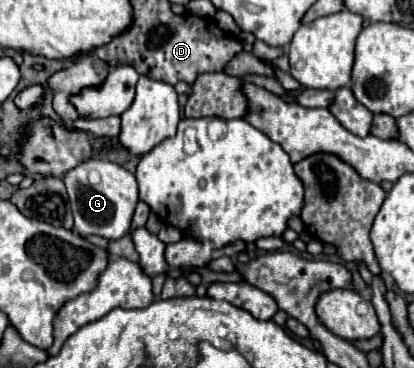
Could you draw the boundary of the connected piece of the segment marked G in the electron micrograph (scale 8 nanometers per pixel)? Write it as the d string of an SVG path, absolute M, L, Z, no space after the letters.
M85 159L77 167L65 173L63 183L69 195L69 207L75 219L73 231L87 237L87 235L101 235L105 239L119 239L131 227L131 217L135 205L139 201L137 195L137 181L135 175L123 169L117 163L105 159Z

